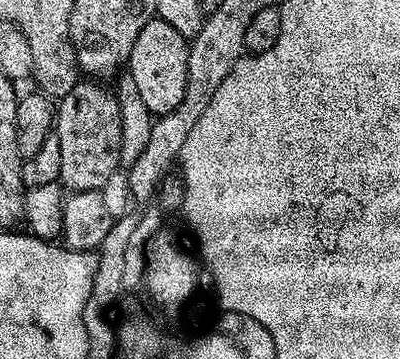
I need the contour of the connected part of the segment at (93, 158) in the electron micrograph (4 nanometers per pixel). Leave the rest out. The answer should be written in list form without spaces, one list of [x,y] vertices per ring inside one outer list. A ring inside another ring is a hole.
[[[79,81],[72,93],[57,100],[52,134],[60,141],[60,182],[63,188],[70,193],[102,191],[122,163],[117,94],[101,82]]]

